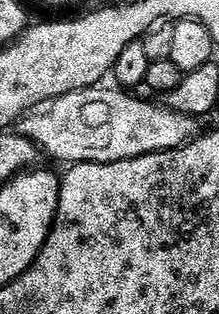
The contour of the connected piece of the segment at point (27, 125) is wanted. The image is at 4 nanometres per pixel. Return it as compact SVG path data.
M123 88L103 89L78 90L55 98L52 102L43 102L19 119L18 133L39 147L46 157L48 154L66 164L109 164L133 160L137 156L169 152L189 144L201 133L198 118L178 114L161 104L154 106L143 98L134 98L131 95L134 93Z

